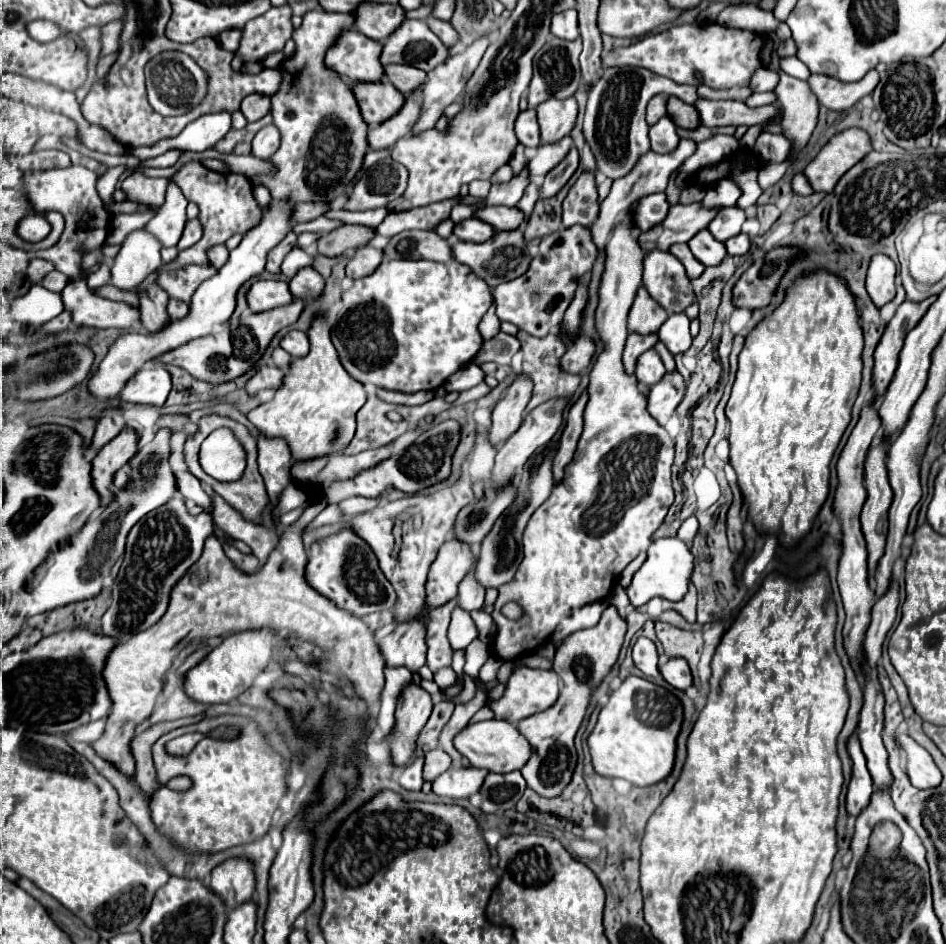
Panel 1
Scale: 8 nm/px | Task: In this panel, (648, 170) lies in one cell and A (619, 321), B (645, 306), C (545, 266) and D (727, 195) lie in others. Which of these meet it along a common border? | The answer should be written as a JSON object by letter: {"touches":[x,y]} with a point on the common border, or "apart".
{"A":{"touches":[614,227]},"B":"apart","C":{"touches":[593,240]},"D":"apart"}

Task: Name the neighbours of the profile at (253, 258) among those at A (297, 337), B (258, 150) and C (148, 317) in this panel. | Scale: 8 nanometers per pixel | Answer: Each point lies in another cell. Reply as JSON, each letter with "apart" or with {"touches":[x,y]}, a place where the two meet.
{"A":"apart","B":"apart","C":{"touches":[156,329]}}

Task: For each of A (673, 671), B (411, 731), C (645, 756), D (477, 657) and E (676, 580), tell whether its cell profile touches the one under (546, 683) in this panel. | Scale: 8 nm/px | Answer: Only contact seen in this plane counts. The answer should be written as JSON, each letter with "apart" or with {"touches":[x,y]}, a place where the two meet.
{"A":"apart","B":"apart","C":"apart","D":"apart","E":"apart"}

